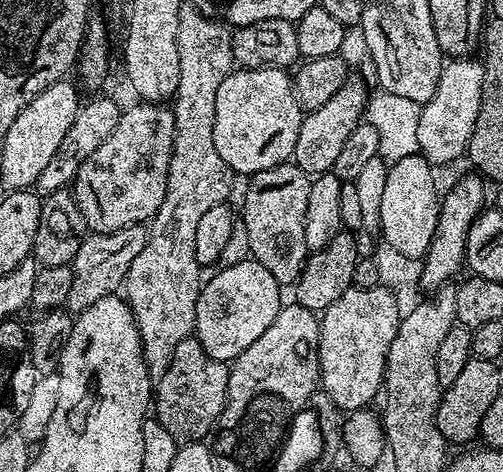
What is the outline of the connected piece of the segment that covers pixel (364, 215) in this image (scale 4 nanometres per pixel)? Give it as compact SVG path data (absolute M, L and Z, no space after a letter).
M380 90L379 95L372 94L367 100L366 105L366 122L377 129L379 138L378 157L369 161L365 169L353 182L357 185L357 194L361 200L361 221L363 222L363 231L369 233L380 230L379 222L381 221L381 197L384 196L384 186L388 165L401 161L403 157L419 154L419 142L417 141L417 121L421 121L423 108L417 101L409 101L409 97L397 97L397 93L389 93Z

